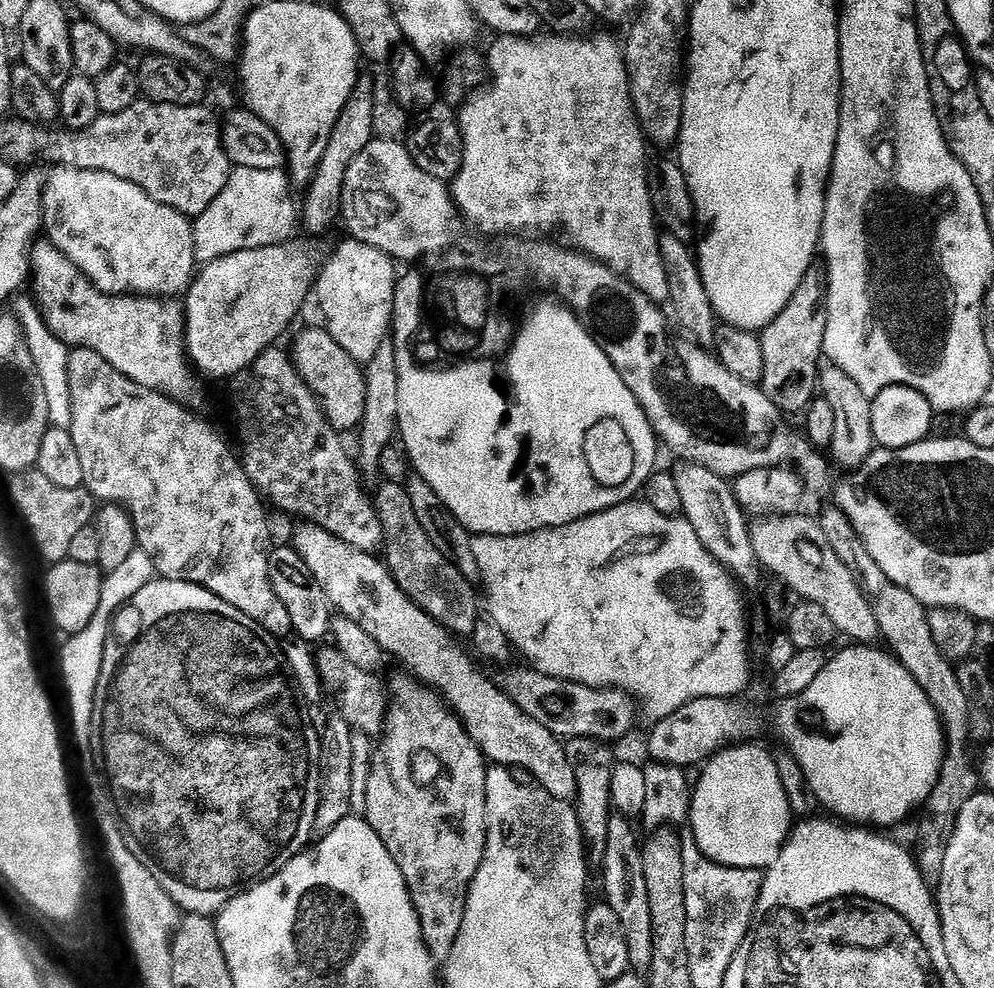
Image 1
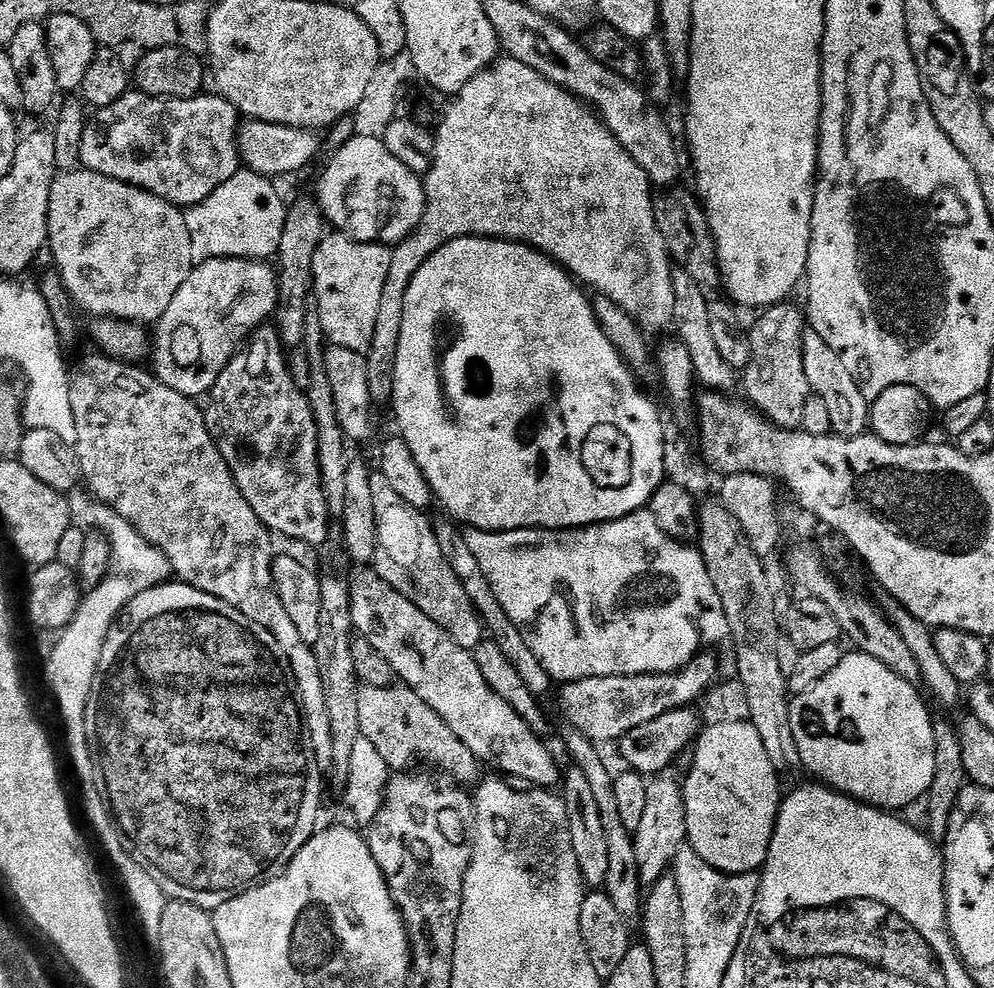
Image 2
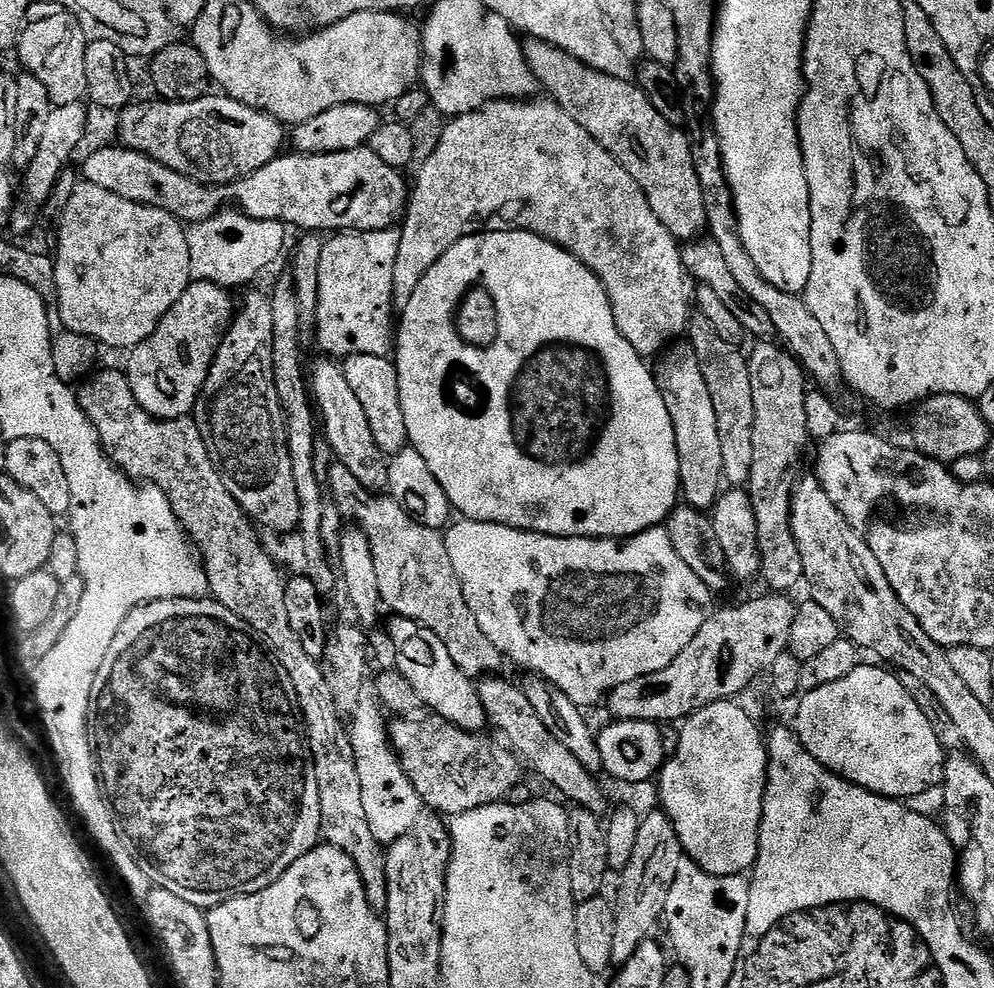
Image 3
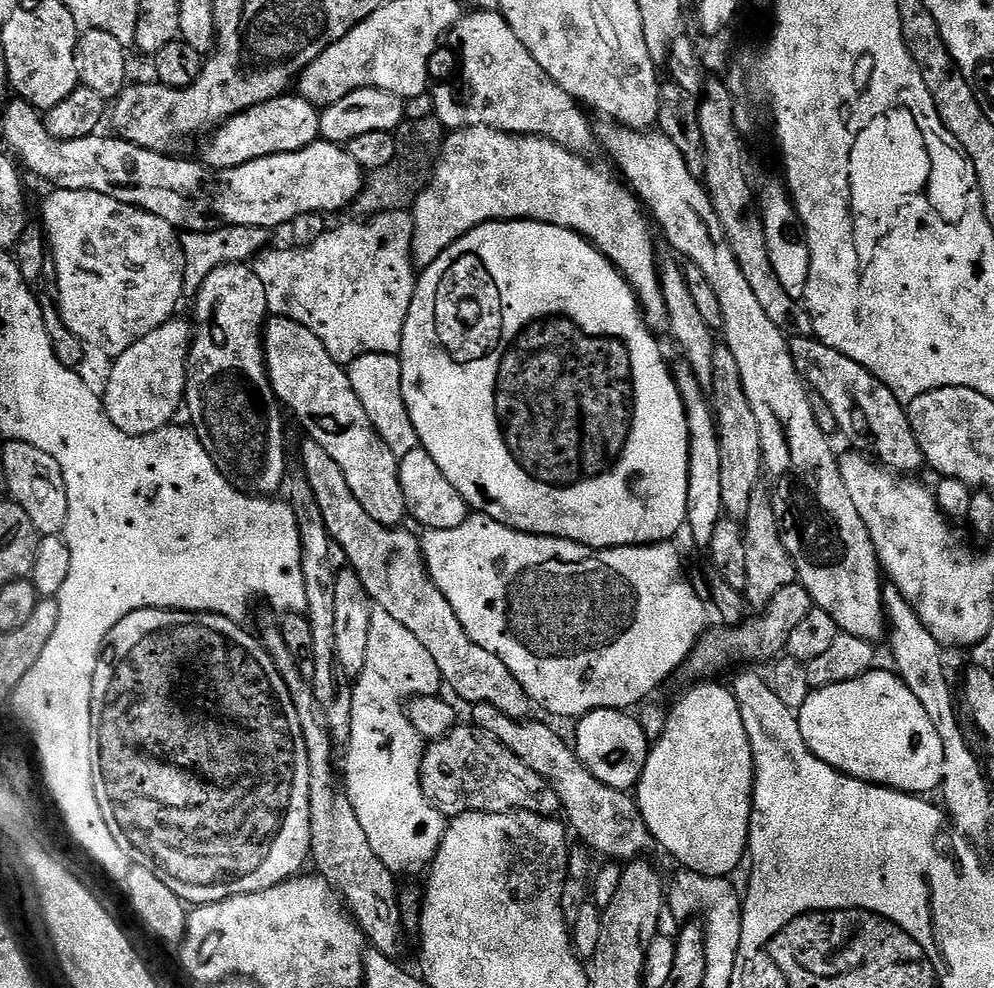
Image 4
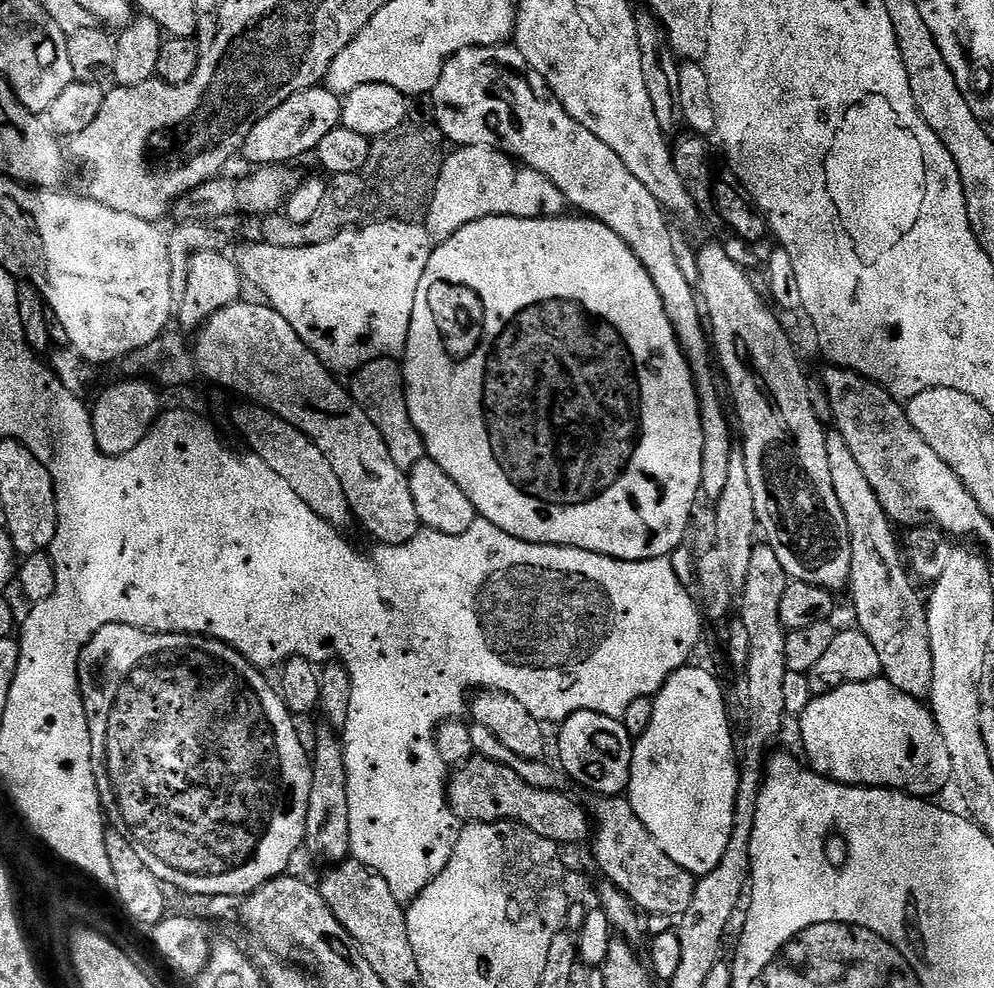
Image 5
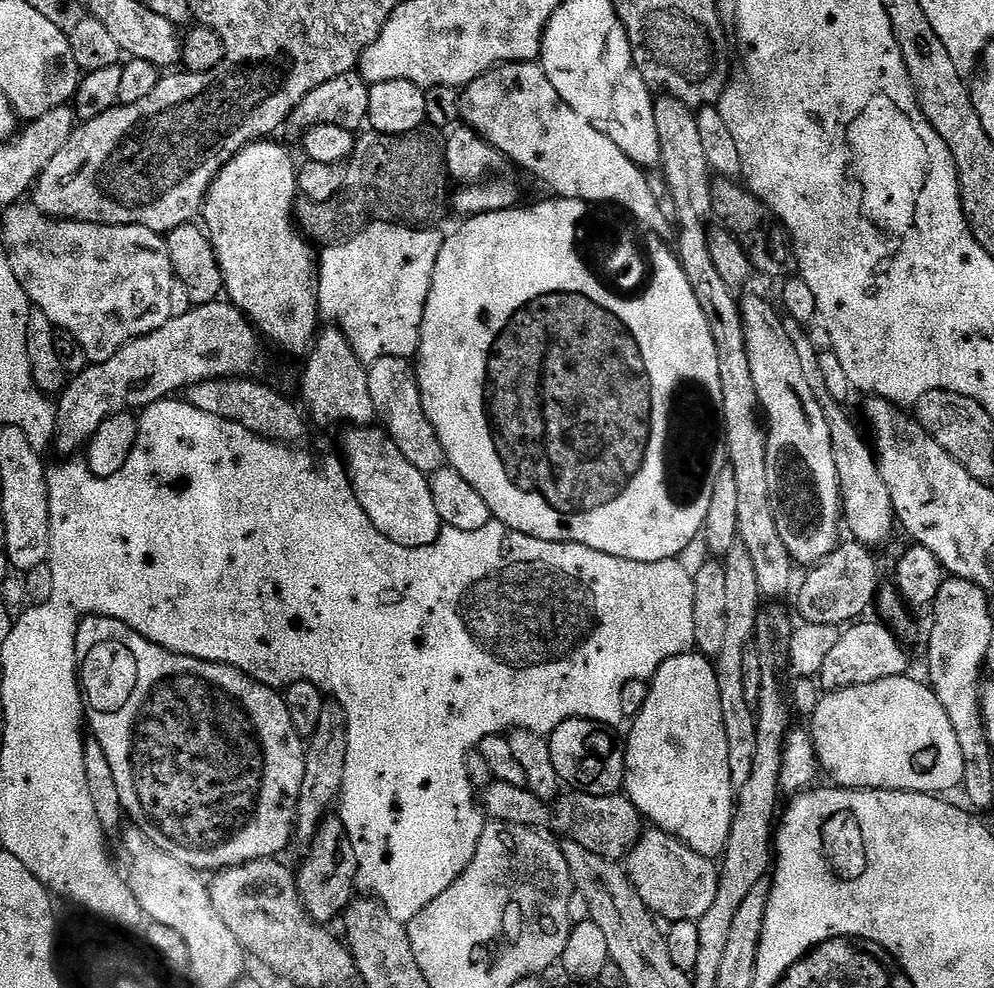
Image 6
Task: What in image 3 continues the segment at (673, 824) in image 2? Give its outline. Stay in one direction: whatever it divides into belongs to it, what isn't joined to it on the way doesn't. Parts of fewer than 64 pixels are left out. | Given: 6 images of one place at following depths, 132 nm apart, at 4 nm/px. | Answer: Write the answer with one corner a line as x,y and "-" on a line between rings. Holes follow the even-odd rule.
655,810
645,815
638,826
638,839
634,845
634,854
630,862
619,873
620,889
614,897
614,948
613,965
627,962
630,954
638,950
643,940
649,939
661,923
666,910
666,898
670,898
670,886
674,886
674,877
678,875
678,862
685,856
672,820
663,811

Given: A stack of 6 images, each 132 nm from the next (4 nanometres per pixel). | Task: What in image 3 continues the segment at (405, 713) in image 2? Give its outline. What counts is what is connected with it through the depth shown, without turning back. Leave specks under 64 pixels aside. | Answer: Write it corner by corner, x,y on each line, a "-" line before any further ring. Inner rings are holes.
435,714
415,720
393,719
390,743
406,778
420,795
421,805
448,818
487,804
499,804
511,797
508,795
520,784
522,764
515,752
503,743
495,744
488,734
467,732

